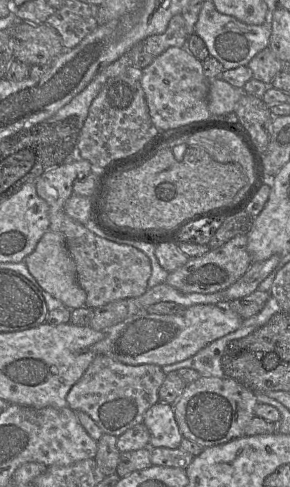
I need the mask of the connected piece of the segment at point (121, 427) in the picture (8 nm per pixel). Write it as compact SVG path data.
M98 354L80 380L72 386L66 401L71 410L88 414L104 434L118 437L143 423L146 411L159 402L158 392L165 376L158 365L127 365Z

